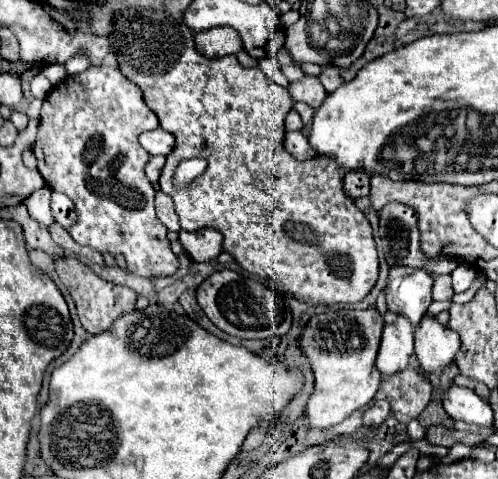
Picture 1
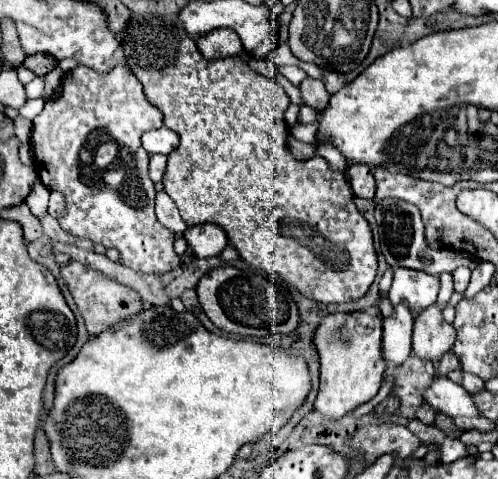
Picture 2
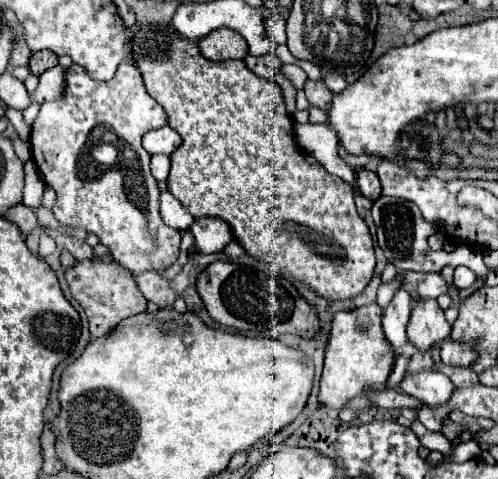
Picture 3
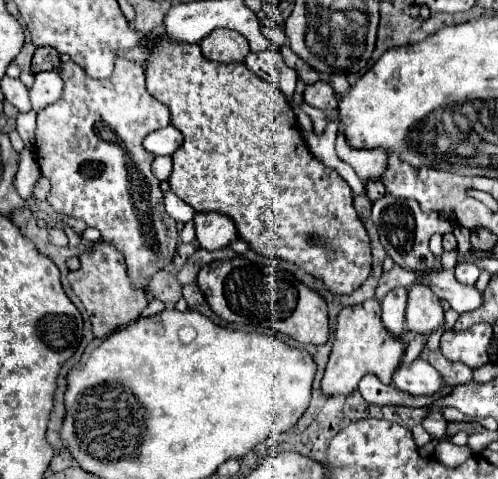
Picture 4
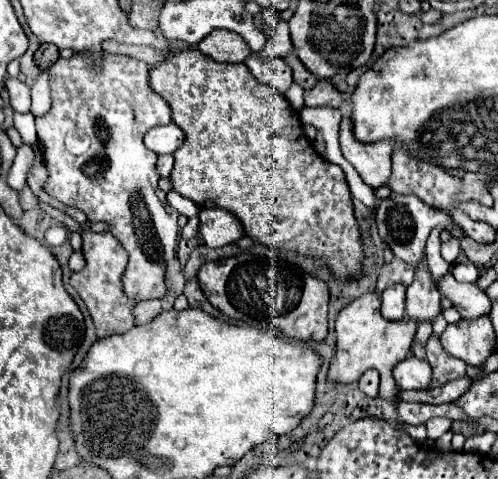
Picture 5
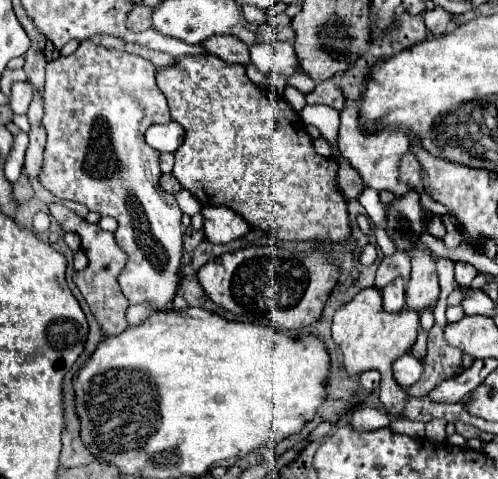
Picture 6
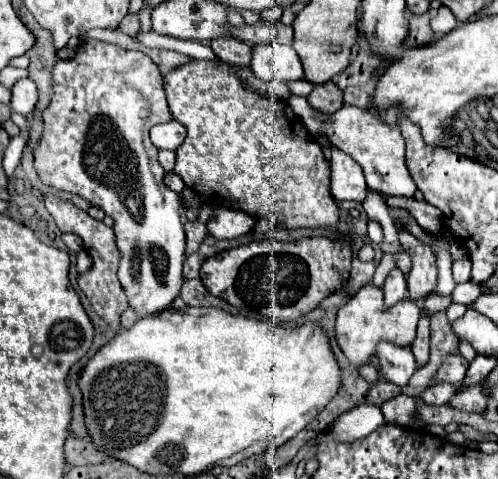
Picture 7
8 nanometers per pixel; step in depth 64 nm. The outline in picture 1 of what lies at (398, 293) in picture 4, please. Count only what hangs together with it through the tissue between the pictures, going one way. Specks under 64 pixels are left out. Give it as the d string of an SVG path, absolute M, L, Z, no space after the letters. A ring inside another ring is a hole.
M398 316L394 324L384 324L384 334L380 342L380 352L376 366L382 376L392 376L400 368L410 364L410 356L414 352L414 326L406 316Z

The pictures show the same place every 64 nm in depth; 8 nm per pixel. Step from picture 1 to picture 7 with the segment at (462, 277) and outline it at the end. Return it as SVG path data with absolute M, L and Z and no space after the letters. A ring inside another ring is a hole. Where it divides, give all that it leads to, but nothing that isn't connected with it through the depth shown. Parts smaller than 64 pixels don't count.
M460 258L460 260L454 260L452 264L452 276L454 280L460 284L460 282L468 282L470 280L470 260L468 258Z

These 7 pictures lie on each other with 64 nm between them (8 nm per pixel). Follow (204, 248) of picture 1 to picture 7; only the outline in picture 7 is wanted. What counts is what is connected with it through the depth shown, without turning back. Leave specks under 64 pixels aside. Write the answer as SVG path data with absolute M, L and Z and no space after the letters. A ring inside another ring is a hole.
M216 208L214 216L208 220L208 234L216 236L218 240L230 240L236 236L246 234L254 226L254 218L242 210L230 208Z

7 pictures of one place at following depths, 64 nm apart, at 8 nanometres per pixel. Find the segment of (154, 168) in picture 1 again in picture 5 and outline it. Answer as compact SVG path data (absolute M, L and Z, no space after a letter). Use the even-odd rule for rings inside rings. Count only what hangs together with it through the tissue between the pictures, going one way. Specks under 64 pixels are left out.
M172 154L158 156L158 164L156 164L156 168L158 168L160 176L168 178L168 176L170 176L170 172L172 172L172 166L174 166L174 156L172 156Z

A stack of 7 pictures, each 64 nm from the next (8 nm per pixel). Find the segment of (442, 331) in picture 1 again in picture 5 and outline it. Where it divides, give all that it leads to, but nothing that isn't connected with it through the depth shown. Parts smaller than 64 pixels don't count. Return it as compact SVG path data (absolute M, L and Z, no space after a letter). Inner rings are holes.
M416 266L414 282L406 288L406 316L422 320L434 320L442 312L440 292L428 266Z

